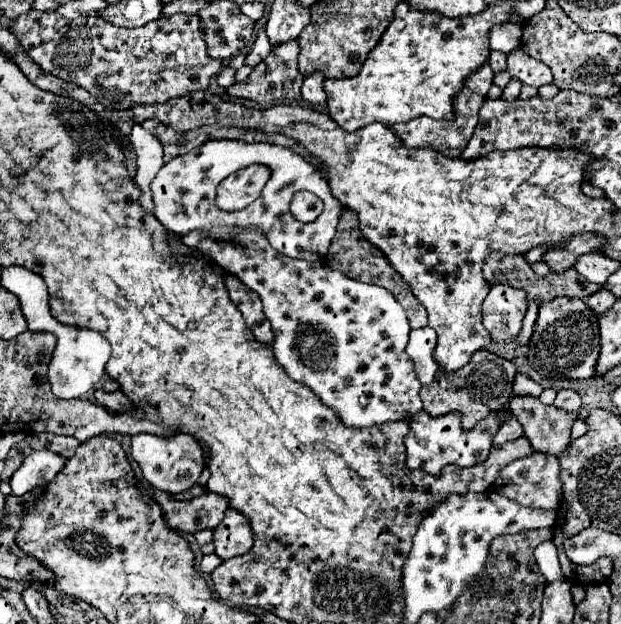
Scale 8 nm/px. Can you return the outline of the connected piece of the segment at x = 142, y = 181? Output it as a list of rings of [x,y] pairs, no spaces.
[[[141,124],[133,126],[133,130],[129,134],[129,142],[131,142],[131,146],[133,146],[135,154],[137,154],[137,176],[135,176],[135,180],[137,180],[139,188],[143,190],[141,202],[143,202],[147,212],[153,212],[149,182],[153,180],[155,172],[163,166],[163,146]]]

